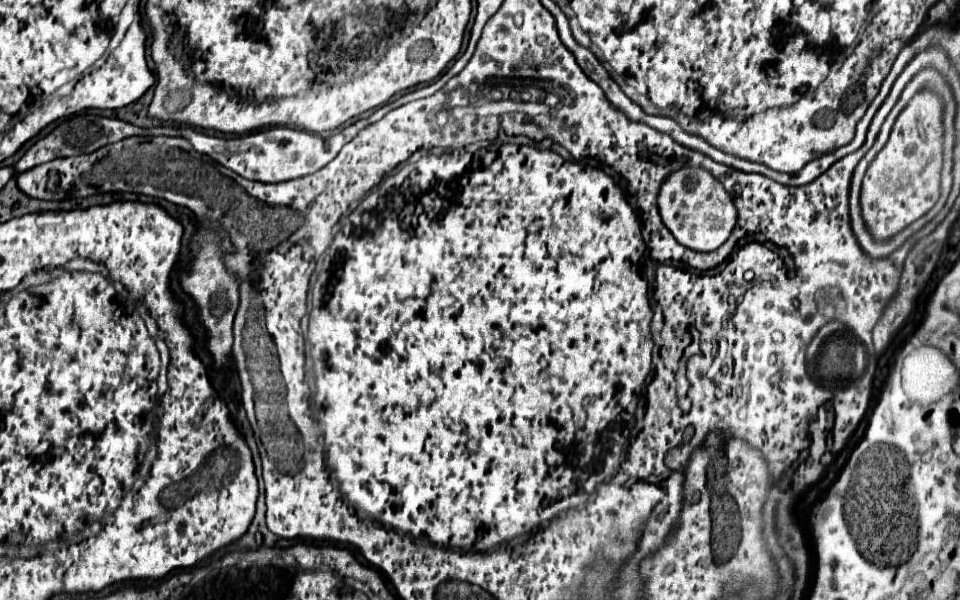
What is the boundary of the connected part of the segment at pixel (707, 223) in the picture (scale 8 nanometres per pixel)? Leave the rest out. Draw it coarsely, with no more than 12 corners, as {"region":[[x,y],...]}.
{"region":[[684,167],[658,209],[694,251],[718,249],[736,225],[722,183]]}

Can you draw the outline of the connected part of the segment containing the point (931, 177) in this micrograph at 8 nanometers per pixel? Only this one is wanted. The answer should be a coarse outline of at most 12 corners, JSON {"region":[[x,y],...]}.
{"region":[[918,93],[866,171],[862,217],[886,239],[940,193],[942,103]]}

